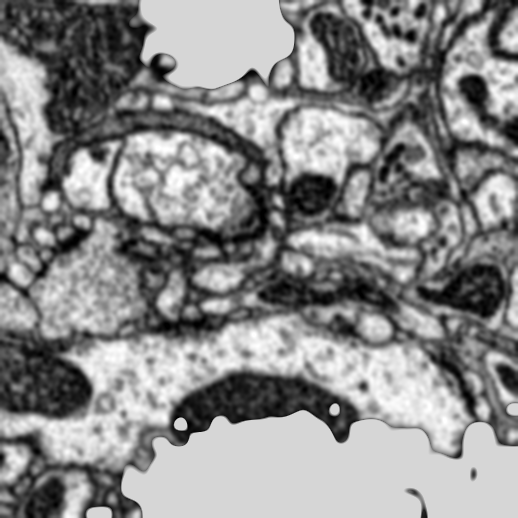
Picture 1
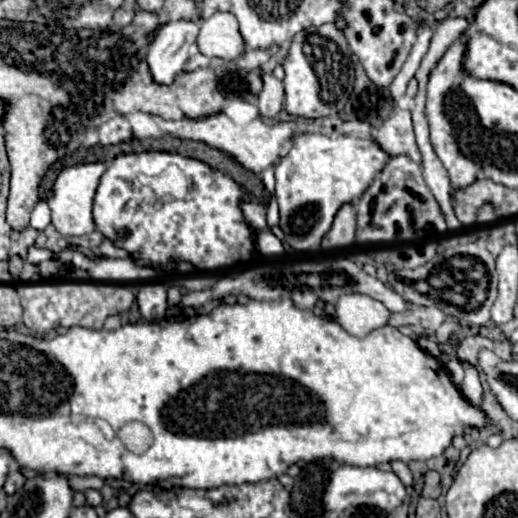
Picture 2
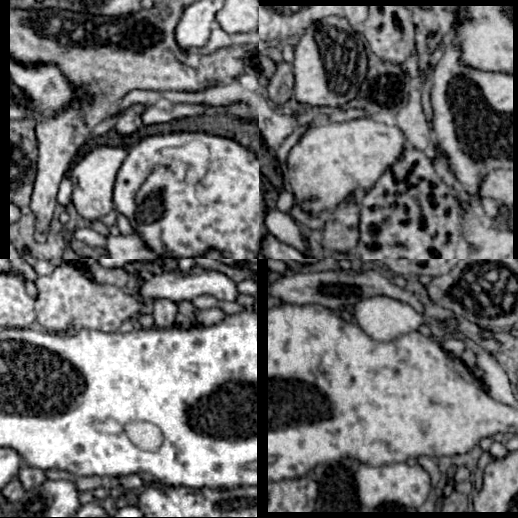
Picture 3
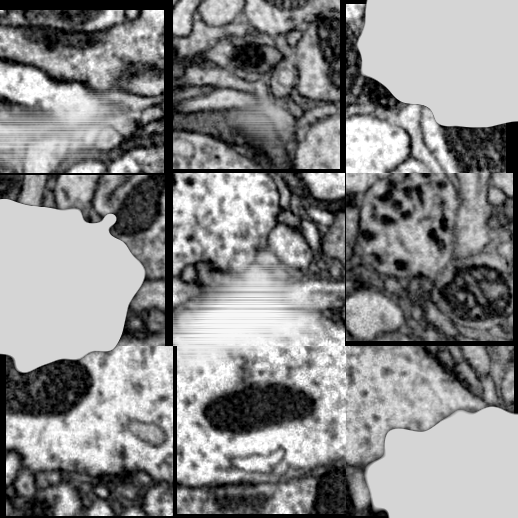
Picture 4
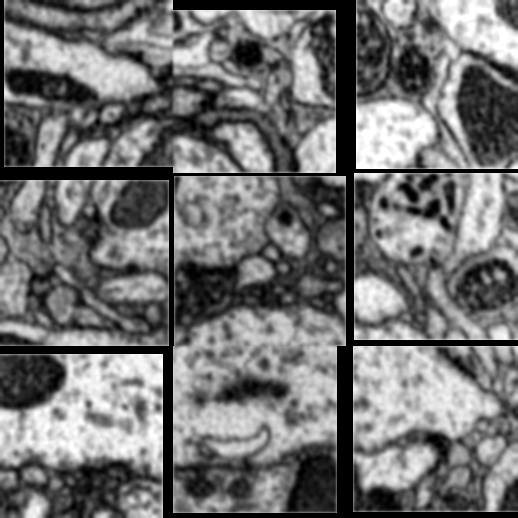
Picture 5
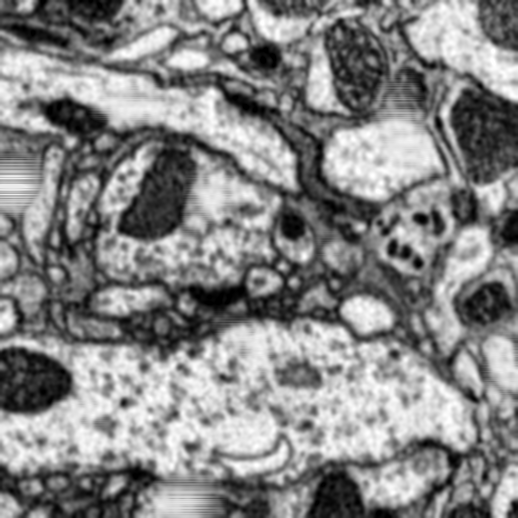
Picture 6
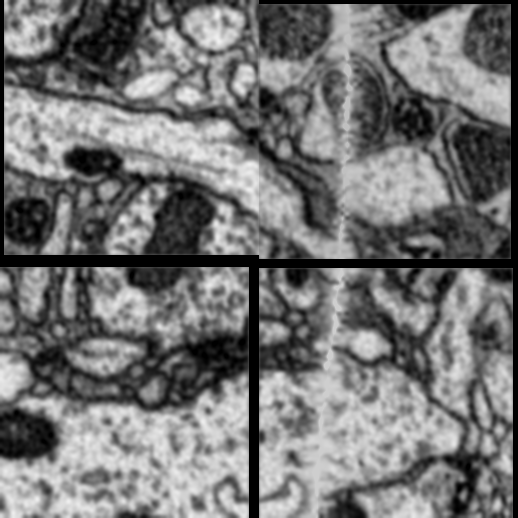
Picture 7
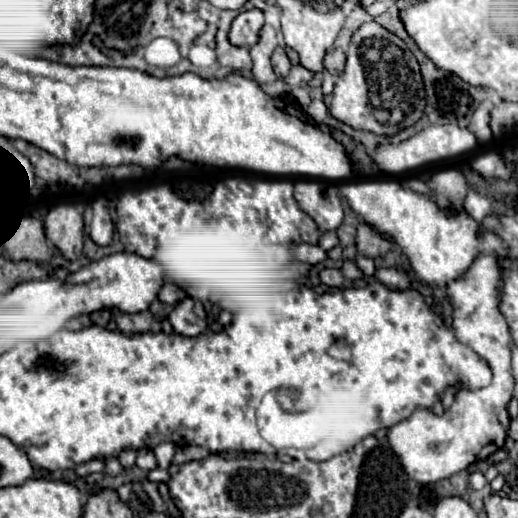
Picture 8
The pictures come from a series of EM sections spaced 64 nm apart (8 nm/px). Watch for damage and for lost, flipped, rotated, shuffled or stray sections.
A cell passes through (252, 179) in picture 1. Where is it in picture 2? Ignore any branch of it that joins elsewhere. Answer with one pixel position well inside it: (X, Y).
(257, 215)

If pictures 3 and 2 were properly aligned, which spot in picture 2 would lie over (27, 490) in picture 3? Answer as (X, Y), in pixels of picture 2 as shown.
(15, 494)

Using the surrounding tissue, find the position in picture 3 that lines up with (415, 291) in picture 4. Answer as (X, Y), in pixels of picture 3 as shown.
(429, 290)

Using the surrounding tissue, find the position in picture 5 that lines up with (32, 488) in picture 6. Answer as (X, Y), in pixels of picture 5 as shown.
(13, 480)

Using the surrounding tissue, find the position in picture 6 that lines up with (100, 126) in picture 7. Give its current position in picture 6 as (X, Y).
(94, 85)

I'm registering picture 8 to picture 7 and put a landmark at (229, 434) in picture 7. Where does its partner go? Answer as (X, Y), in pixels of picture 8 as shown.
(264, 357)

